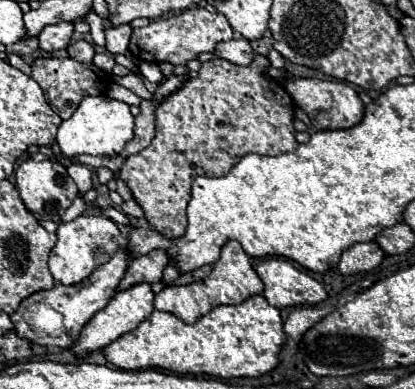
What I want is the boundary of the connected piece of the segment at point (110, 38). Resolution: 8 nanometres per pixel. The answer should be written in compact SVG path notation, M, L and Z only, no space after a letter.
M103 21L103 29L105 29L105 37L107 37L107 51L117 55L117 53L127 53L127 47L129 47L129 39L131 39L131 33L133 33L133 27L131 25L119 25L119 27L113 27L111 21Z

